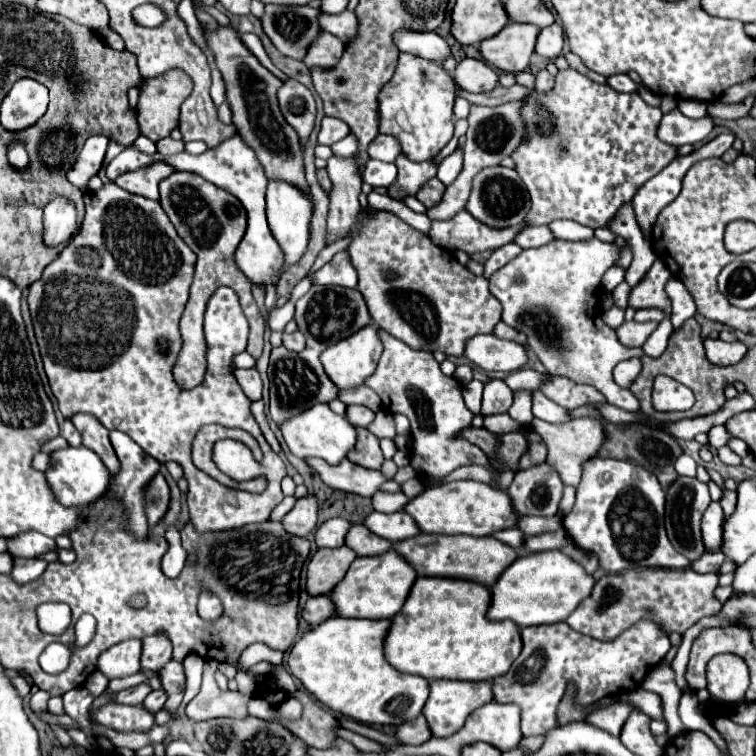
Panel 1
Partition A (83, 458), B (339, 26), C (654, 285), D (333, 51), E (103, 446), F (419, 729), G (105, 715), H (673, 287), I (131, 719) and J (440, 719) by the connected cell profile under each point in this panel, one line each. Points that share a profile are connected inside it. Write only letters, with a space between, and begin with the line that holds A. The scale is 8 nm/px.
A
B
C
D
E
F
G I
H
J

